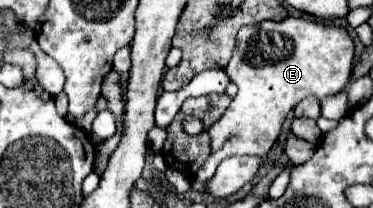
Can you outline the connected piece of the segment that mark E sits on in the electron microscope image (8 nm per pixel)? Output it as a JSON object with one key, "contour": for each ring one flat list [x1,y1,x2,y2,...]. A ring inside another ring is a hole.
{"contour":[[286,17,284,21,262,21,252,27,242,27,236,35,236,47,232,53,230,63,224,67,226,75,238,85,238,95,232,99,226,113,208,127,208,135,212,141,212,153,206,159,206,163,198,169,196,181,192,183,196,189,202,189,204,181,210,179,216,171,216,165,220,165,222,159,232,155,258,155,266,157,270,147,276,143,284,119,290,115,290,111,310,95,316,95,318,99,324,99,328,95,340,93,350,77,352,77,352,65,354,65,354,45,352,37,342,27,324,27,320,23,312,23,298,17]]}

